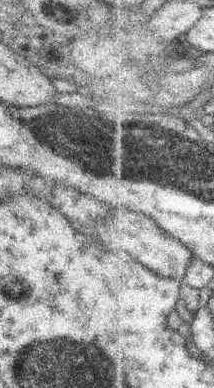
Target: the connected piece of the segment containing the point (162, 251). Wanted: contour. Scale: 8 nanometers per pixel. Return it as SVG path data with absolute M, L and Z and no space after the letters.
M122 208L110 210L110 216L106 218L106 222L100 222L100 224L96 222L94 228L98 228L98 238L102 240L102 244L108 250L116 250L116 252L124 250L124 252L131 253L146 268L168 278L183 280L190 262L196 257L189 247L178 242L178 239L173 235L164 232L152 218L138 214L138 212L130 212L126 208L124 210Z

